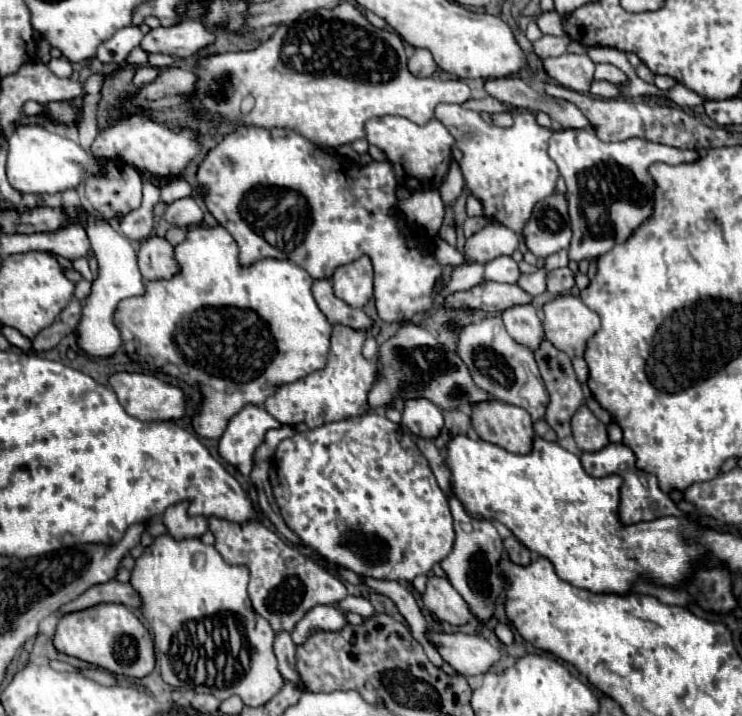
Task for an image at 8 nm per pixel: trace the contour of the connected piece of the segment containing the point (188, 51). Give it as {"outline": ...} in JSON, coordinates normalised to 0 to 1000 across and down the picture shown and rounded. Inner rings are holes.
{"outline":[[[247,28],[244,34],[230,34],[230,36],[217,36],[204,42],[193,59],[190,67],[204,73],[204,75],[228,75],[228,78],[241,78],[252,81],[265,75],[271,67],[279,67],[290,59],[290,47],[279,45],[274,31],[268,28]]]}

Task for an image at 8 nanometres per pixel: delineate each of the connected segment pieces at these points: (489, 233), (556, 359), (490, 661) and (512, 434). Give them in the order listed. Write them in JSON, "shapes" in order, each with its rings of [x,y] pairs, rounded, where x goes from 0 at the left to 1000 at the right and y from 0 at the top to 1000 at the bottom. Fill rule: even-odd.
{"shapes":[[[[659,310],[648,324],[629,332],[627,355],[637,366],[656,369],[673,358],[689,358],[697,349],[697,327],[678,313]]],[[[732,478],[729,486],[721,492],[721,503],[724,503],[724,511],[726,511],[726,520],[735,531],[735,539],[737,539],[737,547],[743,553],[743,561],[737,567],[737,578],[735,578],[735,587],[737,592],[751,603],[751,612],[764,612],[770,609],[770,581],[778,575],[778,570],[786,564],[786,547],[783,547],[783,536],[778,534],[778,525],[772,520],[772,511],[770,511],[770,500],[751,489],[743,478]]],[[[581,883],[578,894],[592,905],[597,922],[624,944],[654,941],[675,919],[675,908],[662,902],[651,888]]],[[[673,559],[637,567],[635,589],[648,615],[656,615],[683,631],[710,634],[716,628],[716,615],[721,615],[713,575]]]]}

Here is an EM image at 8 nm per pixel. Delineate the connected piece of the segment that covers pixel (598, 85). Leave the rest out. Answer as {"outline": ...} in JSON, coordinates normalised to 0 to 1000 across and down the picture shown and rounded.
{"outline":[[[799,115],[796,120],[796,131],[810,134],[810,137],[832,137],[837,128],[834,117],[823,117],[823,115]]]}

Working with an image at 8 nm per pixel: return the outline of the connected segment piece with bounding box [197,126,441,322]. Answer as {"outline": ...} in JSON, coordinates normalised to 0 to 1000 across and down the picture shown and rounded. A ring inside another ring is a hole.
{"outline":[[[325,176],[314,187],[303,190],[303,196],[279,215],[268,232],[265,251],[276,263],[276,288],[322,341],[322,369],[338,372],[344,363],[354,360],[392,363],[411,374],[422,391],[443,391],[451,374],[495,355],[505,374],[505,425],[513,447],[543,450],[557,439],[581,430],[581,411],[594,388],[594,372],[586,366],[584,355],[570,349],[578,346],[578,335],[570,338],[565,324],[554,324],[549,332],[540,332],[535,324],[540,316],[532,296],[535,254],[524,226],[476,232],[465,229],[465,223],[457,218],[443,218],[438,209],[427,207],[395,182]],[[379,265],[403,271],[406,285],[379,285]]]}

